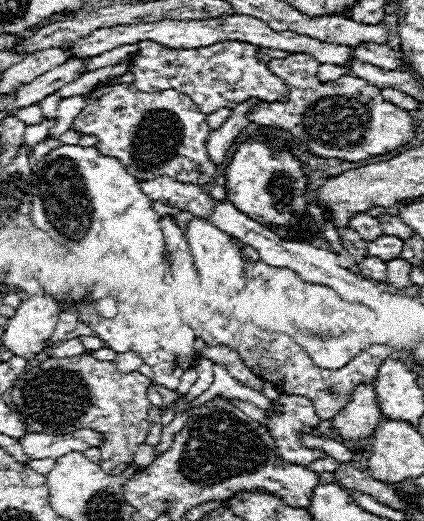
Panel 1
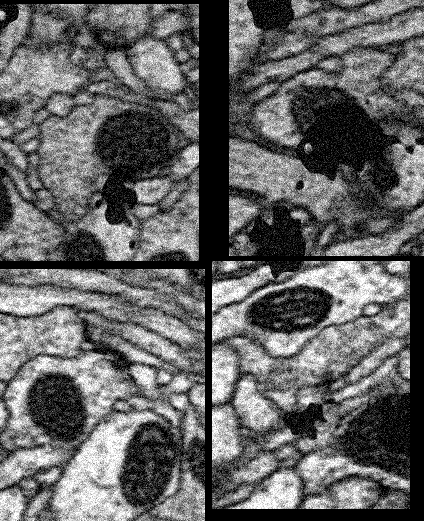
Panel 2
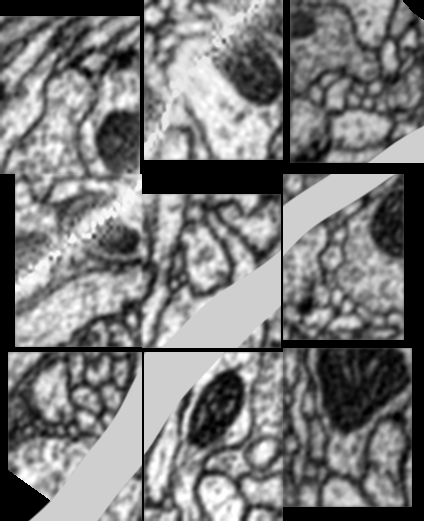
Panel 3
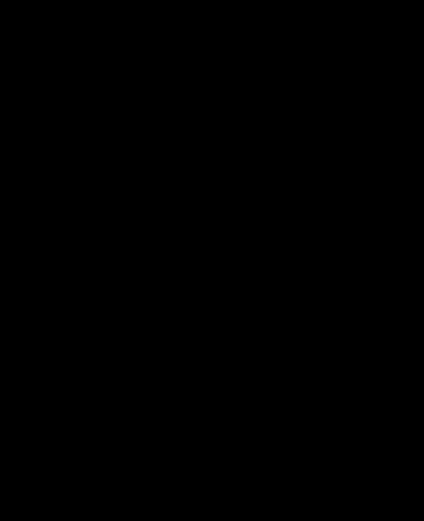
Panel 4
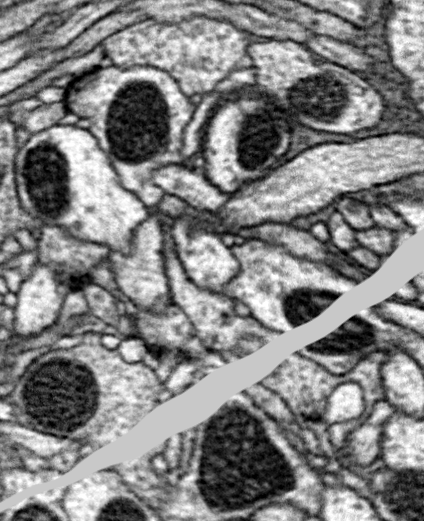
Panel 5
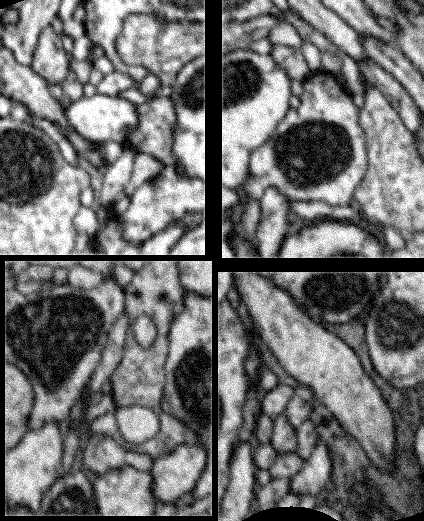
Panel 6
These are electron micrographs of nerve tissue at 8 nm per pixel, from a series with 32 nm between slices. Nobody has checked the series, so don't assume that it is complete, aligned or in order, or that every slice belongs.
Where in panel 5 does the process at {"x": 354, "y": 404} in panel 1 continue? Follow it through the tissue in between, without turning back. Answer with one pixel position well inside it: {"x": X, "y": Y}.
{"x": 363, "y": 443}

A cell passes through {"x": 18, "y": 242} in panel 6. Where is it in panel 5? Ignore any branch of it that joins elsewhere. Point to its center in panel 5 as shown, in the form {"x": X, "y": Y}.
{"x": 88, "y": 394}

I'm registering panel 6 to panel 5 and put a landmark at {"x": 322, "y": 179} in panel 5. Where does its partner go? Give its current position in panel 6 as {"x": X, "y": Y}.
{"x": 317, "y": 365}

